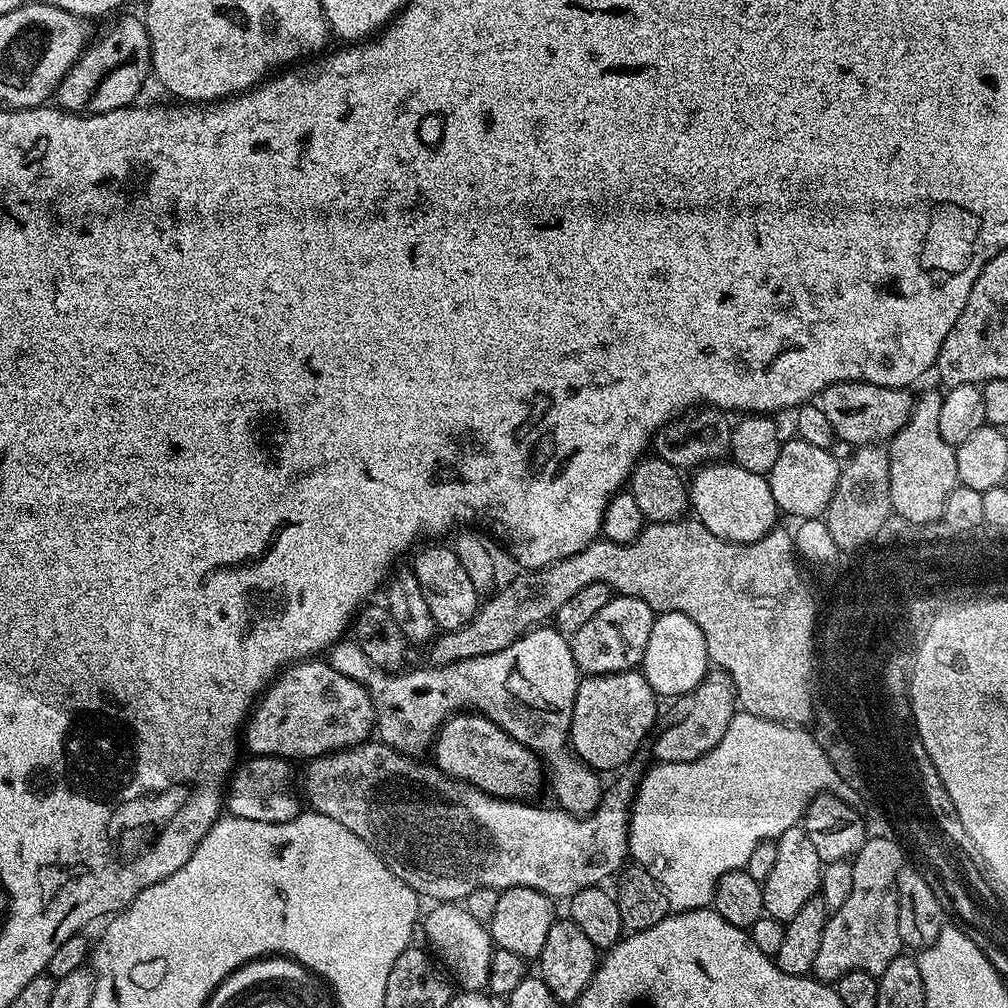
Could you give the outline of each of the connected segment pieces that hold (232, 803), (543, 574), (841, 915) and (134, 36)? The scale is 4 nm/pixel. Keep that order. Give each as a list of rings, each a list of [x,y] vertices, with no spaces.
[[[252,756],[243,764],[244,761],[233,771],[226,789],[226,808],[231,815],[275,824],[290,822],[300,815],[302,800],[289,761],[283,756]]]
[[[699,518],[688,519],[657,524],[648,522],[638,538],[629,544],[597,538],[590,546],[578,550],[578,554],[570,554],[570,558],[562,558],[545,568],[521,571],[521,576],[514,577],[505,588],[503,585],[481,603],[469,624],[456,632],[444,632],[435,641],[437,661],[452,664],[455,660],[478,658],[506,650],[506,646],[519,640],[525,632],[551,621],[556,611],[573,594],[578,594],[582,586],[602,582],[610,586],[613,593],[646,602],[653,613],[686,614],[686,618],[702,630],[702,638],[706,638],[709,661],[715,667],[717,664],[728,671],[727,679],[743,711],[765,716],[767,720],[779,720],[781,724],[807,725],[814,714],[808,710],[808,692],[804,692],[804,668],[808,668],[808,632],[815,631],[812,629],[812,608],[808,608],[808,596],[804,596],[804,588],[800,588],[800,580],[796,580],[796,570],[801,565],[794,540],[764,542],[763,536],[749,544],[739,544],[718,538],[718,534],[710,531]]]
[[[869,835],[865,839],[860,851],[851,861],[854,874],[854,886],[850,890],[850,898],[842,902],[837,912],[829,915],[824,933],[822,934],[822,946],[818,946],[818,958],[814,958],[812,972],[815,979],[825,982],[835,982],[839,976],[850,970],[866,970],[870,975],[879,977],[894,958],[901,955],[902,943],[898,932],[899,898],[896,893],[896,879],[901,868],[906,864],[906,852],[900,849],[896,840]]]
[[[139,15],[124,16],[116,20],[100,37],[93,39],[81,52],[75,64],[62,78],[60,85],[56,87],[55,103],[65,112],[77,114],[91,114],[93,112],[109,112],[119,108],[129,107],[132,100],[144,88],[144,83],[150,80],[152,70],[152,51],[150,50],[150,34],[146,30],[143,19]]]

